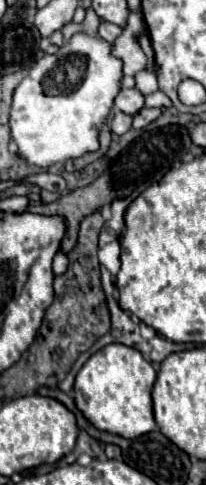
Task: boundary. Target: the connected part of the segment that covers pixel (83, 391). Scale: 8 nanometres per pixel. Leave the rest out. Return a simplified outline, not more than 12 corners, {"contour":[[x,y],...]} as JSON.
{"contour":[[122,343],[78,371],[74,401],[100,431],[156,429],[156,371]]}

